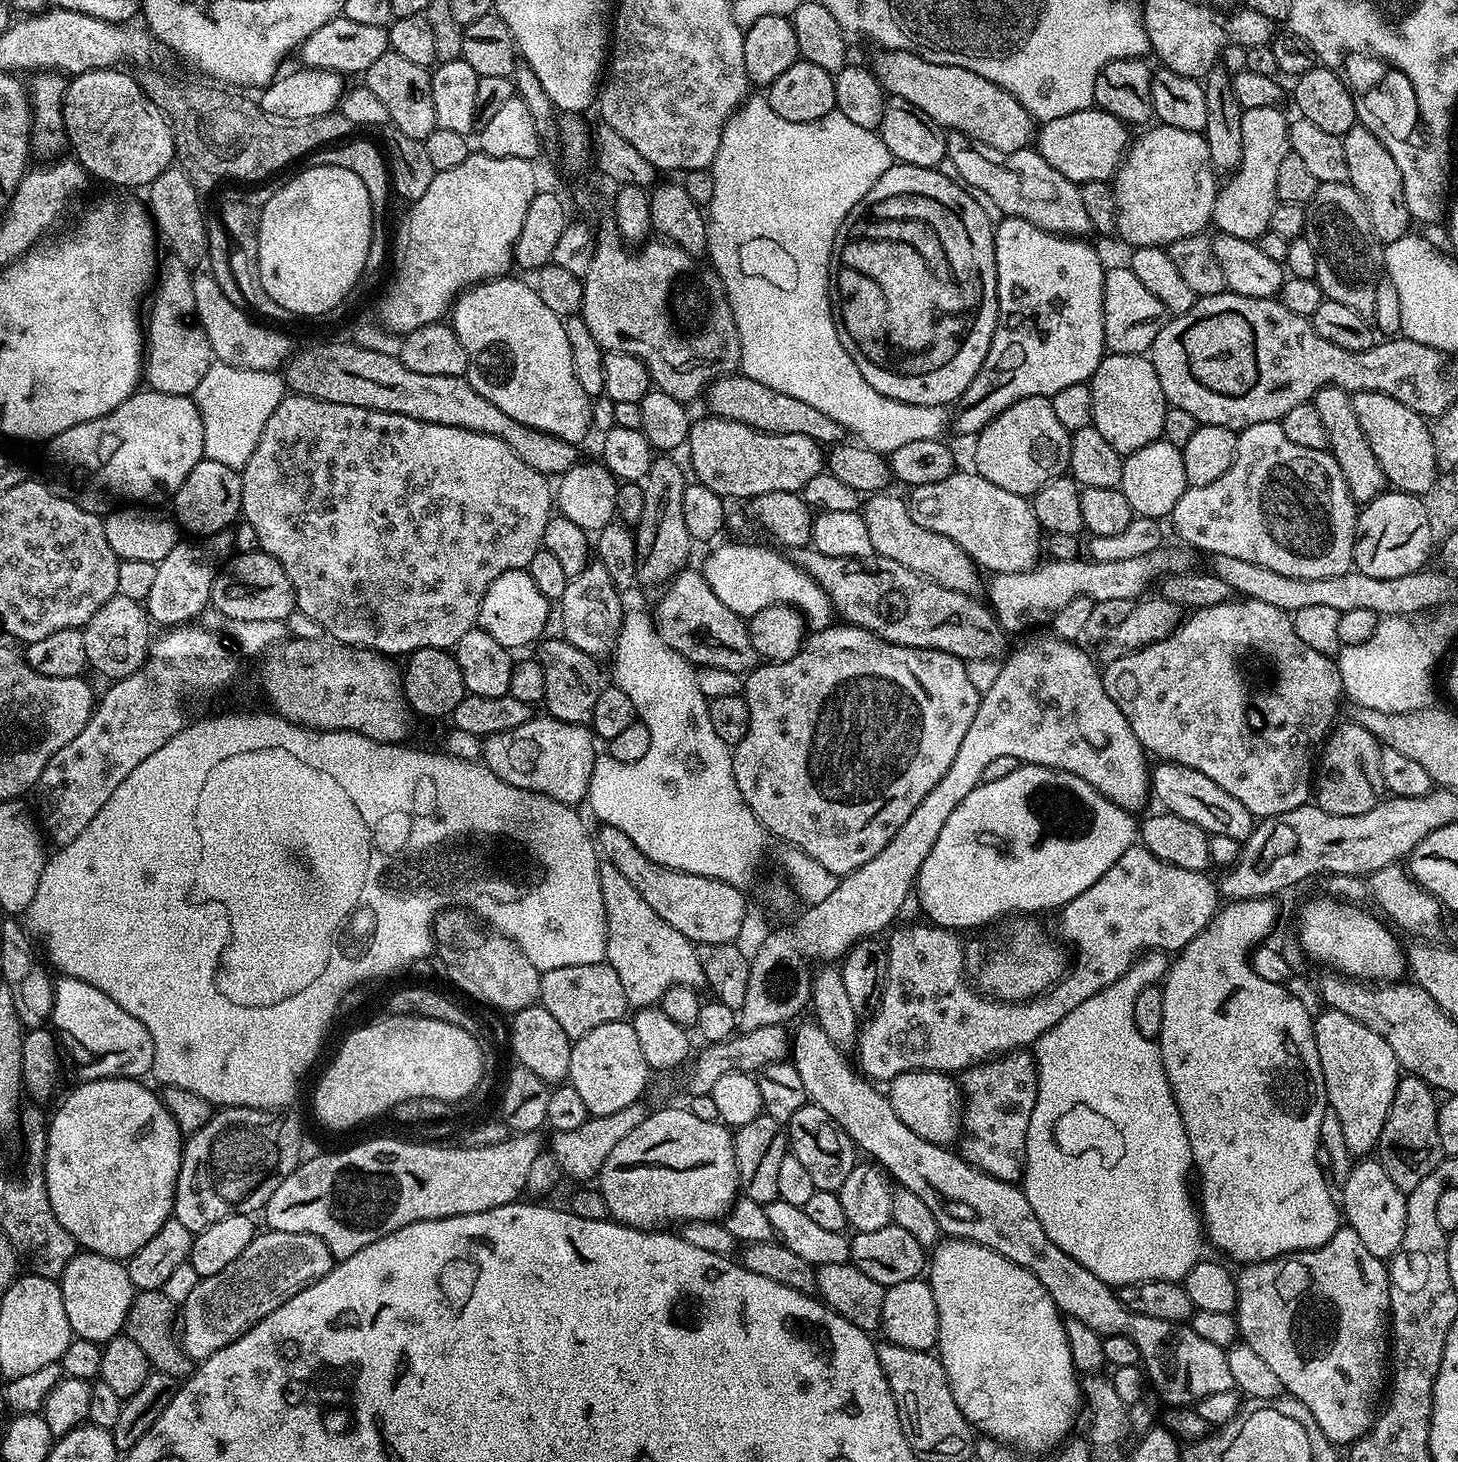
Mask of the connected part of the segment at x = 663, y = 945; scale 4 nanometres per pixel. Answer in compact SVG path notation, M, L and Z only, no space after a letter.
M607 862L600 865L600 885L602 886L602 898L606 906L606 922L608 923L608 955L606 963L618 974L618 979L622 981L622 990L626 990L626 998L633 1009L650 1008L659 1005L662 994L670 990L670 986L690 986L697 990L705 987L704 975L702 974L702 962L698 962L696 953L697 945L687 940L670 922L658 918L654 914L654 909L646 903L646 898L630 886L630 881L622 875L622 870L618 866Z

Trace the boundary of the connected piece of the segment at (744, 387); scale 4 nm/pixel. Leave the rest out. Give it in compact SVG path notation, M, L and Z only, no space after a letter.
M729 374L712 381L706 389L707 411L713 416L721 416L734 422L742 422L746 426L756 428L760 432L770 434L806 434L806 438L814 438L822 446L839 444L846 433L834 418L801 402L799 398L790 398L790 394L782 394L778 390L770 390L770 386L762 386L762 382L754 382L754 378L743 374Z

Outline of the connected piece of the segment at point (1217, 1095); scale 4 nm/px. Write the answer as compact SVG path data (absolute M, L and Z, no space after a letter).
M1265 898L1263 900L1234 900L1225 903L1223 907L1217 911L1216 915L1212 917L1212 921L1203 928L1201 932L1188 945L1181 948L1178 955L1171 961L1168 969L1168 975L1162 981L1164 990L1164 998L1162 1000L1162 1030L1158 1037L1160 1045L1160 1053L1162 1054L1162 1062L1166 1070L1166 1078L1172 1087L1174 1098L1178 1102L1178 1110L1182 1114L1182 1122L1186 1126L1186 1138L1190 1138L1190 1150L1192 1151L1192 1162L1195 1171L1200 1171L1200 1196L1198 1192L1198 1208L1202 1213L1202 1228L1206 1233L1207 1239L1220 1252L1225 1252L1232 1260L1237 1260L1237 1265L1243 1266L1246 1264L1257 1264L1263 1260L1279 1260L1281 1256L1286 1256L1290 1252L1305 1252L1311 1248L1320 1248L1326 1242L1330 1242L1330 1238L1334 1238L1336 1231L1342 1227L1342 1212L1338 1207L1338 1200L1332 1197L1332 1192L1328 1189L1328 1180L1324 1177L1324 1172L1320 1169L1320 1157L1322 1149L1320 1147L1320 1131L1322 1130L1322 1118L1330 1109L1328 1107L1328 1095L1326 1094L1326 1082L1322 1074L1322 1062L1318 1062L1318 1046L1314 1042L1314 1030L1312 1029L1313 1017L1308 1016L1308 1008L1295 996L1292 992L1287 992L1289 989L1282 984L1275 984L1274 982L1266 982L1266 978L1258 978L1258 974L1252 969L1252 962L1250 953L1257 946L1265 943L1269 939L1268 935L1272 932L1272 927L1276 924L1276 903L1272 898Z

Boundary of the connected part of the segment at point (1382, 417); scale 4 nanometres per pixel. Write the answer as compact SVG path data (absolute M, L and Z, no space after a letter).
M1358 392L1352 397L1354 414L1358 414L1358 423L1366 434L1366 442L1370 442L1370 450L1378 458L1378 466L1382 466L1385 481L1397 492L1410 492L1413 496L1423 497L1436 484L1436 459L1438 453L1432 441L1432 430L1429 421L1420 416L1410 406L1402 406L1402 402L1377 392Z

